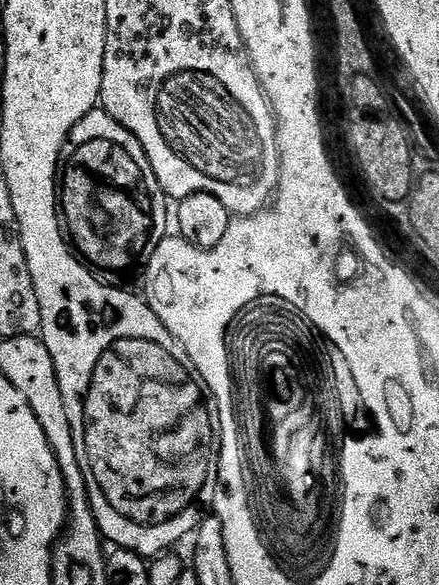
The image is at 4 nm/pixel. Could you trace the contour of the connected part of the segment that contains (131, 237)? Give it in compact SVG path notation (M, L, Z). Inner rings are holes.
M95 109L88 112L86 116L81 121L81 126L85 128L87 125L94 125L100 129L100 139L96 138L96 141L90 140L90 145L84 145L79 142L77 145L71 146L69 148L68 154L65 156L64 162L60 167L60 215L64 220L64 234L73 250L76 252L79 259L94 272L95 275L101 277L103 280L110 281L118 278L130 279L134 275L134 271L141 272L143 270L144 264L150 263L152 257L156 253L156 249L162 243L163 239L167 238L168 231L166 231L166 203L168 204L167 196L162 194L161 187L158 186L156 181L156 173L152 169L152 165L148 161L148 157L144 153L144 149L140 145L140 141L134 139L132 133L128 133L128 129L121 127L114 118L107 111L101 109ZM102 139L108 139L108 141L114 141L120 145L120 153L112 153L114 149L108 149L110 153L90 153L88 155L88 149L94 147L93 143L96 143L96 147L112 147L110 143L100 143Z

